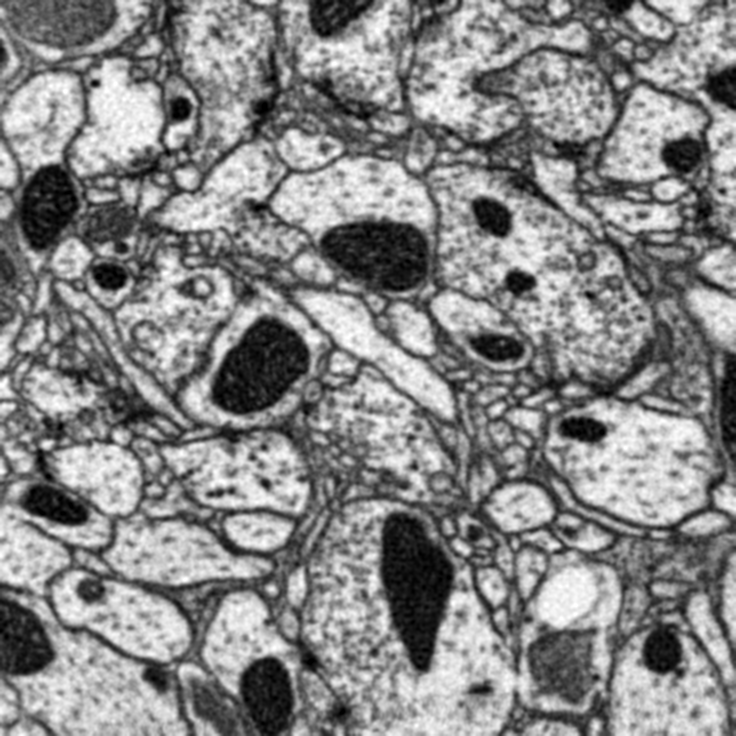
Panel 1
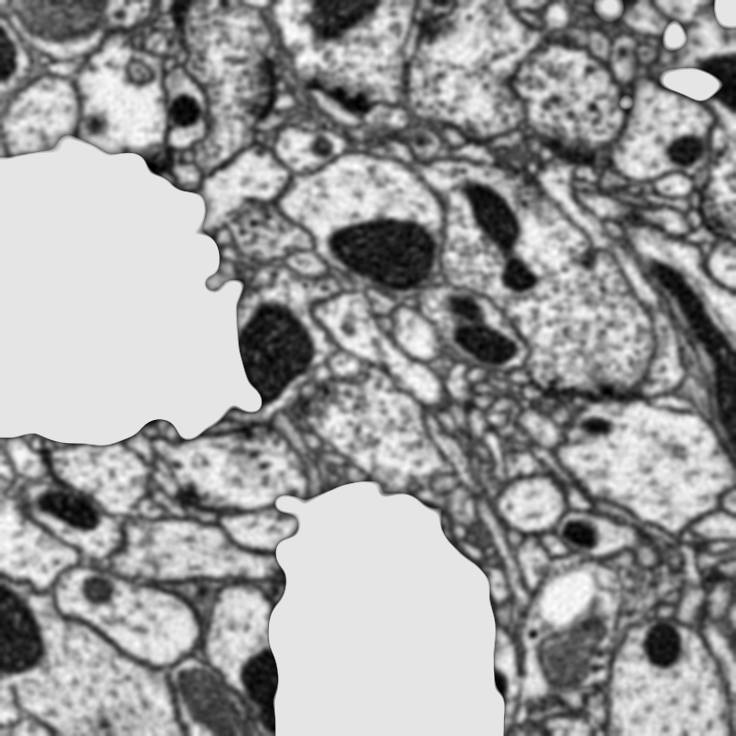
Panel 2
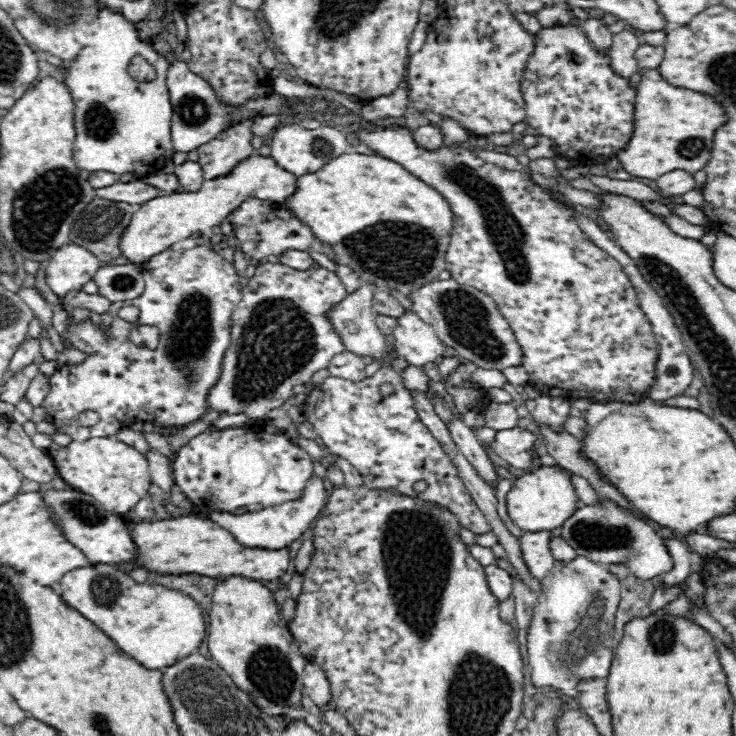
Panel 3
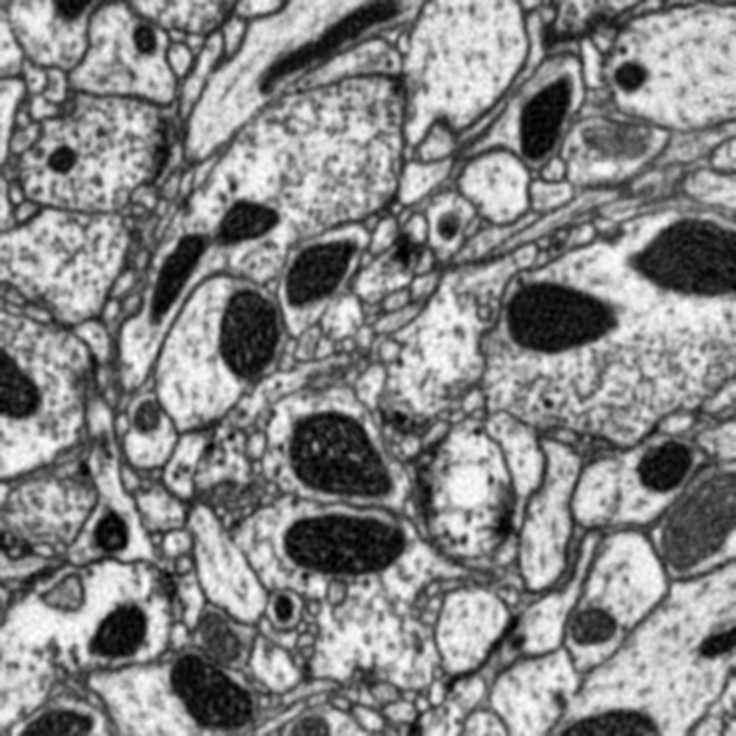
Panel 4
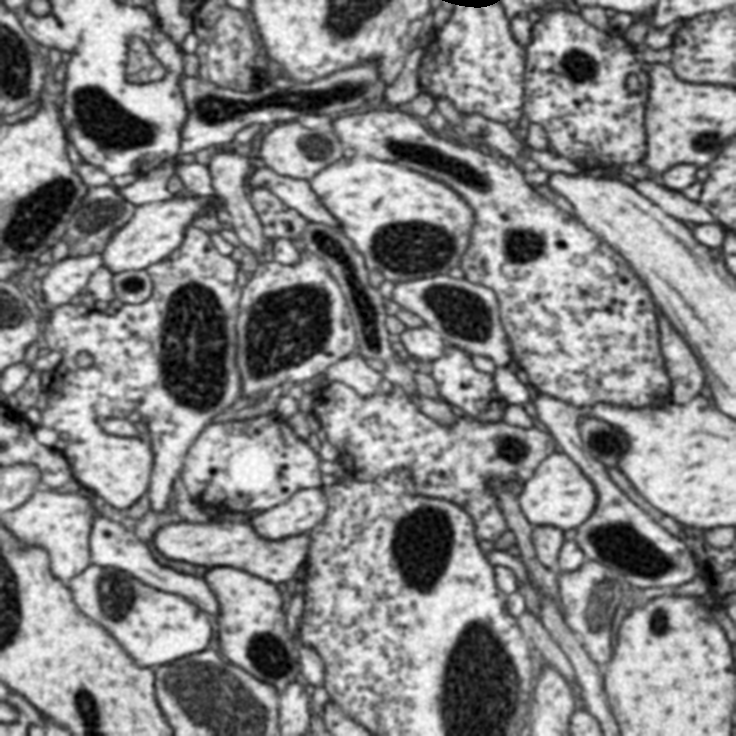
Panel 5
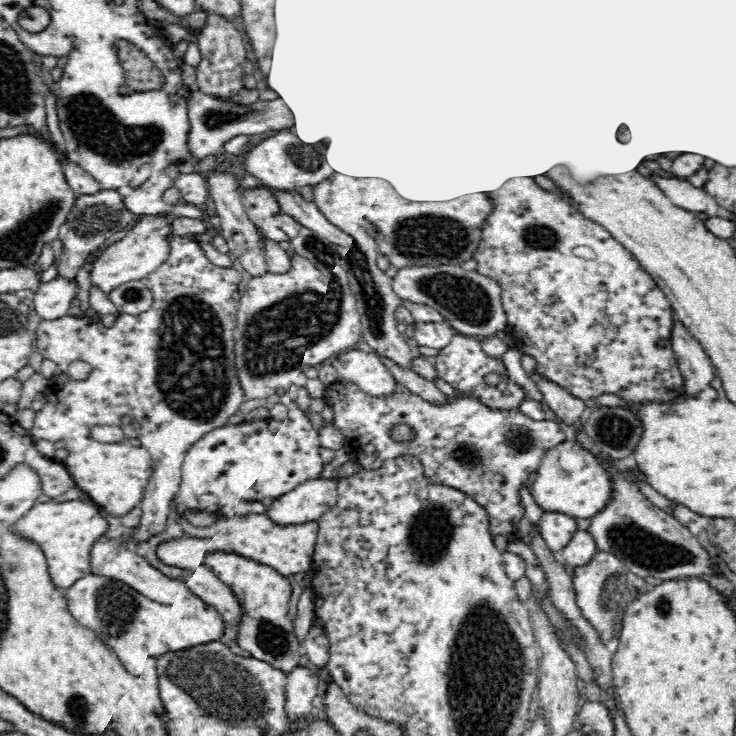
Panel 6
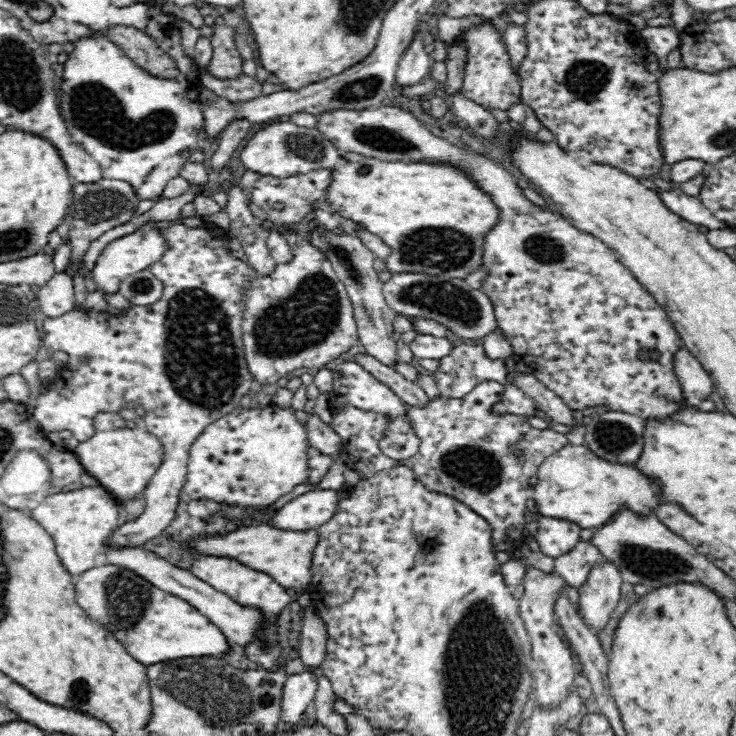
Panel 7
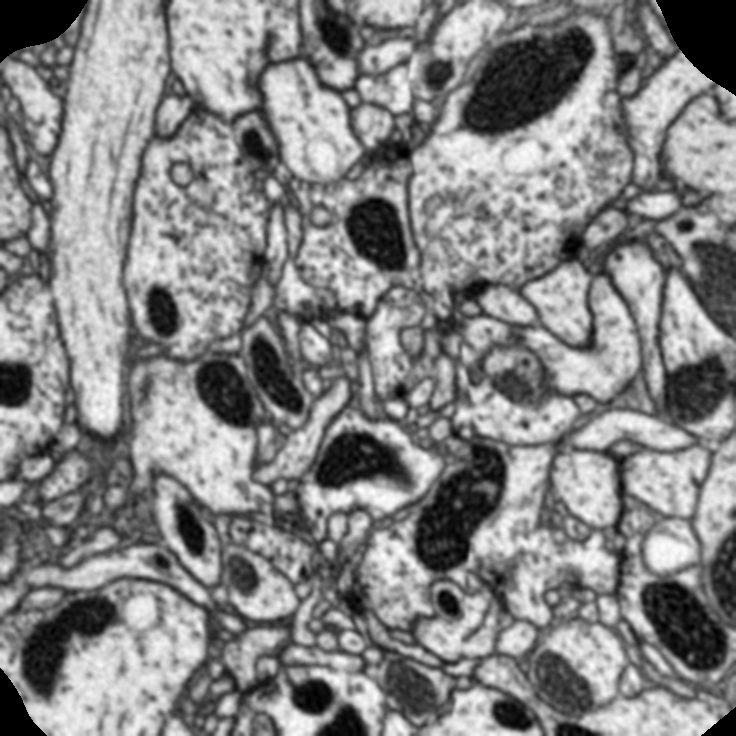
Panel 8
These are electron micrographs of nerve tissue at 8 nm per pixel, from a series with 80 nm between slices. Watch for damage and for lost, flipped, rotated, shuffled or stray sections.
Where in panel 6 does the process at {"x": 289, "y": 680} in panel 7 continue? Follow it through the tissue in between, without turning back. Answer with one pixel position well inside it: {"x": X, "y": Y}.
{"x": 301, "y": 685}

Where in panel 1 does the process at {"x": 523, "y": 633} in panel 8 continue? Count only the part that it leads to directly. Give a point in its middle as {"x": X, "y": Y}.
{"x": 71, "y": 257}

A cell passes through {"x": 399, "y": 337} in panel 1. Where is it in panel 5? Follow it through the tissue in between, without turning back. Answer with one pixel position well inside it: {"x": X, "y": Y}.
{"x": 424, "y": 344}

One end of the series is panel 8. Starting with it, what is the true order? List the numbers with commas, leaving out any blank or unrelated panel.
8, 7, 6, 5, 4, 3, 2, 1

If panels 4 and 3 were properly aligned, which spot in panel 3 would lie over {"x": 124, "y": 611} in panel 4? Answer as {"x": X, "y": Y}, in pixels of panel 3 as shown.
{"x": 125, "y": 124}

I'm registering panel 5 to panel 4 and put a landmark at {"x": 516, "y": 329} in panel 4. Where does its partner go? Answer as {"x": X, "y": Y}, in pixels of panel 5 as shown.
{"x": 407, "y": 516}

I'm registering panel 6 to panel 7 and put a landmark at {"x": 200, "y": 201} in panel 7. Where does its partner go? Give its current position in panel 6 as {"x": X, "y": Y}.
{"x": 195, "y": 211}

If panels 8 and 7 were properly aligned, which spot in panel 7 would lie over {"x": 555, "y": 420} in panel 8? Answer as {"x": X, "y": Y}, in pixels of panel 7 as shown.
{"x": 200, "y": 472}

